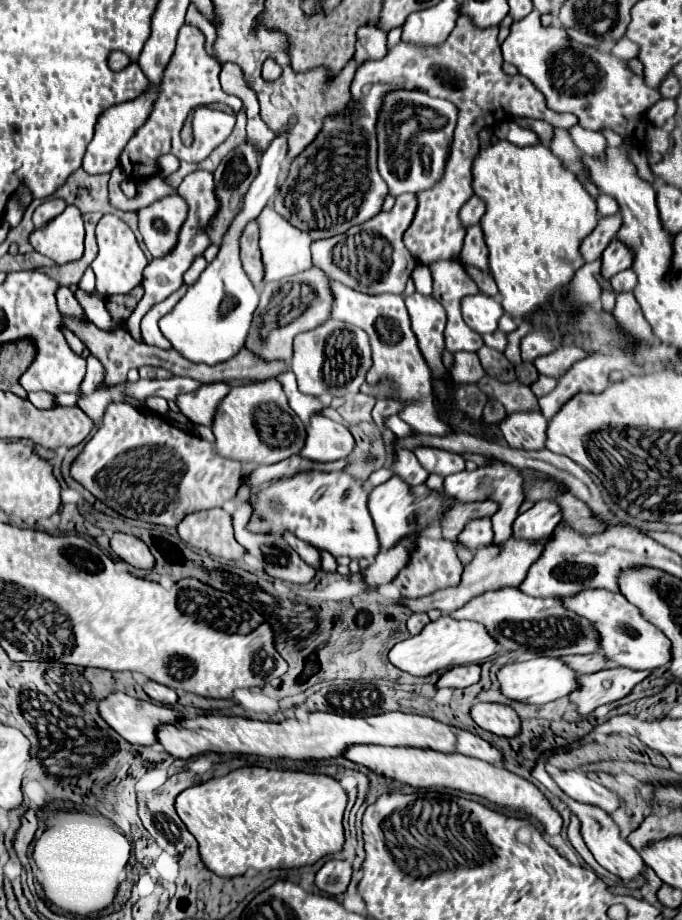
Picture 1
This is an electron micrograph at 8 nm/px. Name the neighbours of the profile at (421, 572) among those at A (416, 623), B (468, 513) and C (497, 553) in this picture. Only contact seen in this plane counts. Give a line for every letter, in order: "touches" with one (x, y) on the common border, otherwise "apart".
A: apart
B: touches (448, 539)
C: touches (438, 589)

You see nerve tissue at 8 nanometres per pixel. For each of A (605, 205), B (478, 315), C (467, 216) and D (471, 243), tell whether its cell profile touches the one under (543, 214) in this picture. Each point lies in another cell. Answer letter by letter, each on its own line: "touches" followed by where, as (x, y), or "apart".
A: touches (596, 207)
B: touches (501, 304)
C: touches (484, 206)
D: touches (486, 246)

